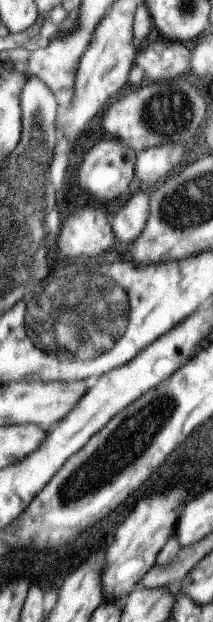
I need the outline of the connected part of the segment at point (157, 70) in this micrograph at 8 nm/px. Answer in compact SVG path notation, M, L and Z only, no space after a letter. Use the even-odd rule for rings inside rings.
M158 38L145 48L140 48L133 66L141 68L143 76L153 80L153 83L183 77L185 74L188 76L190 51L189 45Z

